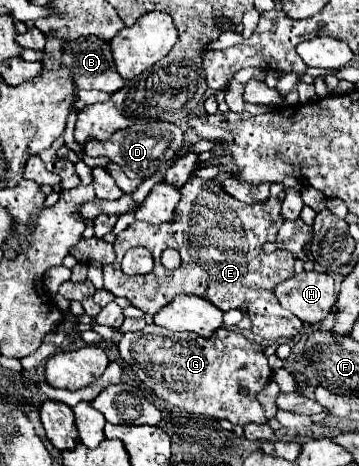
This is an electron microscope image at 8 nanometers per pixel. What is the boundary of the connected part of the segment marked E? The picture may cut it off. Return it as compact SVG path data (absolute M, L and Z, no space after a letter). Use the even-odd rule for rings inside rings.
M190 177L184 187L180 187L182 199L174 211L180 225L136 225L136 221L118 233L114 243L116 261L104 265L104 287L116 297L128 299L134 307L144 313L156 315L166 307L176 295L198 295L220 307L222 311L248 305L248 315L252 319L252 333L268 341L292 339L302 331L302 321L294 315L286 315L274 295L274 287L294 275L294 257L288 251L264 253L262 245L274 241L278 229L284 223L280 213L282 201L268 197L260 203L240 203L236 197L228 195L222 189L222 183L216 179ZM142 245L152 251L156 267L148 275L128 277L120 269L122 255L130 249ZM172 247L180 253L182 265L176 271L164 269L160 263L160 253Z

